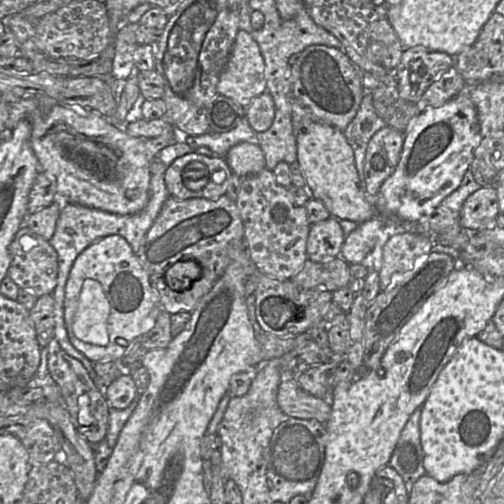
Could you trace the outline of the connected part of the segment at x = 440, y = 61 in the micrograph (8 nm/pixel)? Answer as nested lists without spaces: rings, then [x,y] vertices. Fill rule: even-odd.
[[[424,46],[405,48],[394,77],[402,99],[417,103],[428,87],[454,66],[451,55]]]

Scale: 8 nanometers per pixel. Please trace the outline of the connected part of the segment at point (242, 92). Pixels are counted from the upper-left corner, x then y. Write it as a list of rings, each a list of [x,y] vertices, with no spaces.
[[[239,30],[220,74],[217,93],[246,108],[265,91],[265,63],[260,48],[248,32]]]

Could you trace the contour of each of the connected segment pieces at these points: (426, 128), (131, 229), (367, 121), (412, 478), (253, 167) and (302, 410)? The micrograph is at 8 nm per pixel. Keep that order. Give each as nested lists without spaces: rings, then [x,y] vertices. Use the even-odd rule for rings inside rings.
[[[458,94],[440,107],[421,112],[404,133],[404,144],[399,163],[394,173],[381,185],[378,196],[373,199],[377,214],[359,224],[347,235],[341,247],[340,257],[348,264],[360,264],[374,249],[377,241],[386,236],[397,234],[396,226],[388,226],[393,218],[401,221],[418,222],[437,208],[442,200],[455,191],[461,184],[465,172],[474,160],[474,150],[481,142],[481,134],[476,108],[468,95]]]
[[[155,173],[151,175],[150,179],[148,202],[139,212],[120,215],[70,202],[62,208],[54,235],[49,240],[58,255],[58,280],[54,291],[52,292],[54,297],[54,317],[56,324],[63,324],[63,326],[66,326],[64,316],[65,290],[70,270],[77,256],[95,241],[111,234],[122,236],[129,243],[133,252],[137,254],[147,231],[153,224],[164,202],[169,196],[170,194],[164,180],[164,173]]]
[[[365,91],[359,109],[343,131],[345,138],[354,152],[355,166],[362,189],[365,191],[364,162],[368,143],[373,135],[386,126],[373,106],[371,91]]]
[[[419,406],[404,426],[389,461],[389,465],[400,474],[408,486],[412,486],[426,474],[421,444],[421,415],[422,406]]]
[[[241,142],[229,149],[224,157],[232,173],[244,177],[265,168],[262,149],[255,142]]]
[[[297,379],[281,381],[277,403],[288,416],[301,419],[316,419],[325,424],[331,415],[331,404],[304,391]]]

